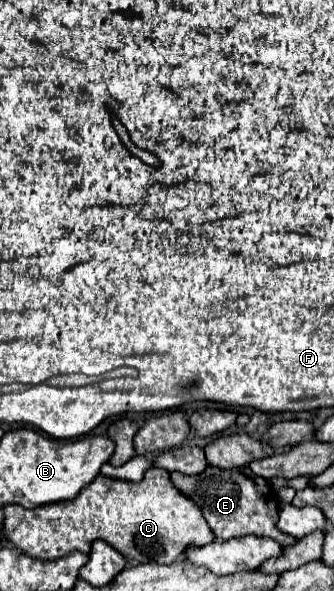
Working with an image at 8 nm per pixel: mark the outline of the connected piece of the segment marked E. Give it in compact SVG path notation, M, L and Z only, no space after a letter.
M207 466L207 470L197 476L173 472L171 480L185 496L195 500L195 504L203 510L203 516L209 522L211 530L221 540L231 540L231 538L253 534L253 536L269 536L277 540L281 546L291 546L297 542L297 538L287 536L281 530L277 530L275 526L277 524L277 496L271 484L267 480L259 480L257 476L253 476L249 468L247 470L245 468L223 470L223 468Z

